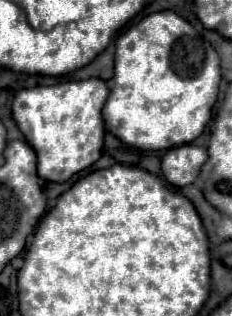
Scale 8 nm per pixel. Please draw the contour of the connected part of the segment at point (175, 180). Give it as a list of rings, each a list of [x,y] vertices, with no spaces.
[[[197,145],[173,147],[165,153],[161,169],[165,179],[175,187],[185,187],[195,181],[201,165],[207,161],[207,149]]]

